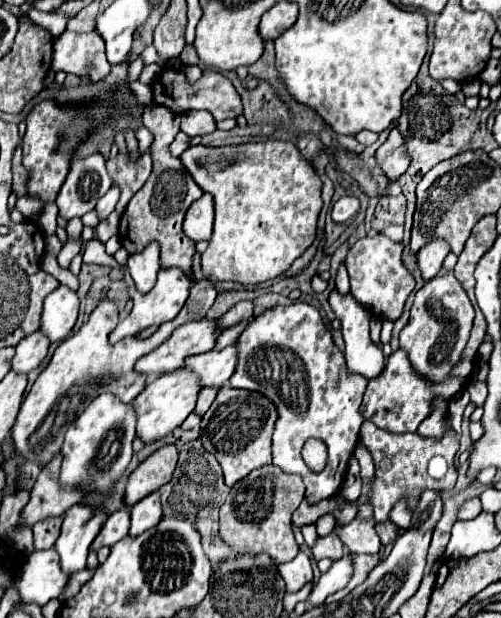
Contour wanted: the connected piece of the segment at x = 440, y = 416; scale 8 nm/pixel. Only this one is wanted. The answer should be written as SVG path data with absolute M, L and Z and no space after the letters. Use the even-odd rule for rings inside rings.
M436 396L432 400L432 412L428 418L424 418L418 426L418 434L424 438L432 438L432 440L440 440L444 436L444 432L450 428L448 426L448 404L450 398L442 398Z

